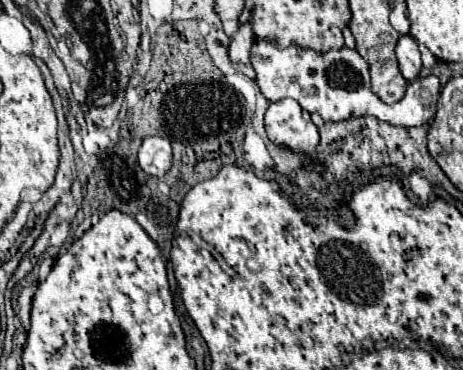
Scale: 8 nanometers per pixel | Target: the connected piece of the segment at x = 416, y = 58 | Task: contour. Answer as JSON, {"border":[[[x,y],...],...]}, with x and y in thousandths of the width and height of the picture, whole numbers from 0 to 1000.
{"border":[[[868,95],[855,122],[855,159],[864,176],[868,208],[890,224],[903,214],[903,197],[911,186],[911,159],[907,159],[907,132],[903,116],[886,95]]]}

